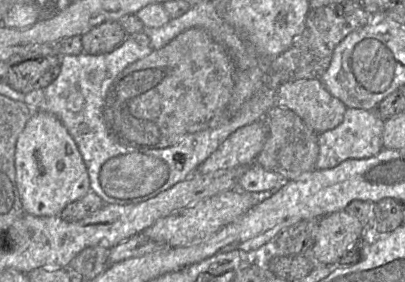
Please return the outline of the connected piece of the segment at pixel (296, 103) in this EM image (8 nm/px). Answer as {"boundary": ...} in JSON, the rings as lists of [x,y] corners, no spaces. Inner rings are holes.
{"boundary":[[[320,79],[281,84],[275,91],[275,104],[292,110],[317,134],[337,127],[347,109],[326,90]]]}

